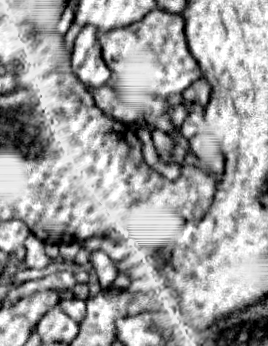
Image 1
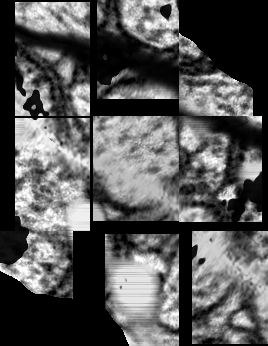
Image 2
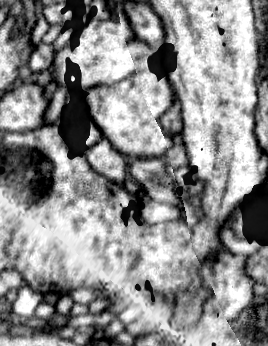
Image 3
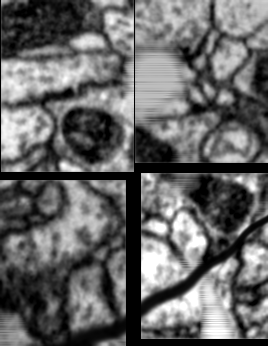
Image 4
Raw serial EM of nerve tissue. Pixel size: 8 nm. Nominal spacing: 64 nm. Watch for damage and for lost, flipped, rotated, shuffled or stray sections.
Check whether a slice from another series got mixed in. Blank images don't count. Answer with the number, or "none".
2

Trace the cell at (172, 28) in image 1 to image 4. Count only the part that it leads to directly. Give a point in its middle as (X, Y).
(153, 275)

